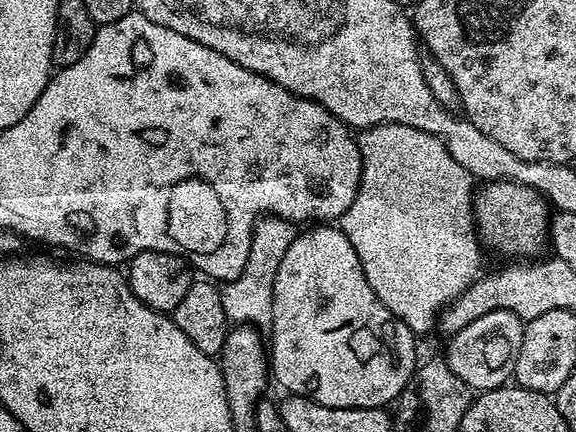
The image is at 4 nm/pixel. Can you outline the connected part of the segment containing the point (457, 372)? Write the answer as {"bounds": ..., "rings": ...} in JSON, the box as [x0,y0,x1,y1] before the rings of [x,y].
{"bounds":[445,310,524,392],"rings":[[[508,310],[485,312],[485,316],[473,320],[473,324],[465,324],[461,332],[446,339],[445,365],[453,372],[453,376],[460,378],[475,392],[496,390],[499,386],[508,385],[515,373],[517,352],[521,352],[524,325],[522,318]]]}

